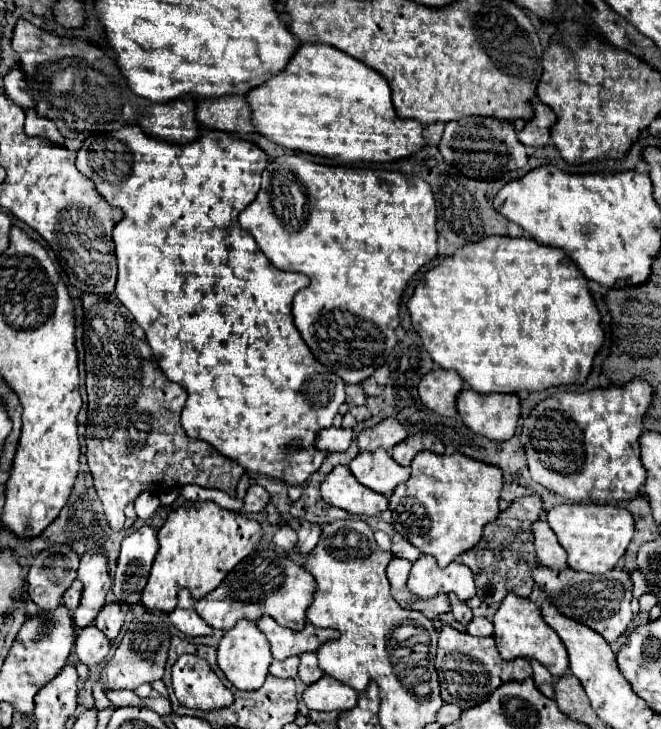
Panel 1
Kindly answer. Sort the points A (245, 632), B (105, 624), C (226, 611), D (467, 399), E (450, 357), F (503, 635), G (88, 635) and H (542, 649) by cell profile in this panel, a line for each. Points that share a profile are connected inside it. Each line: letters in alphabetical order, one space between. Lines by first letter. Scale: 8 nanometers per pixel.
A
B
C
D
E
F H
G

